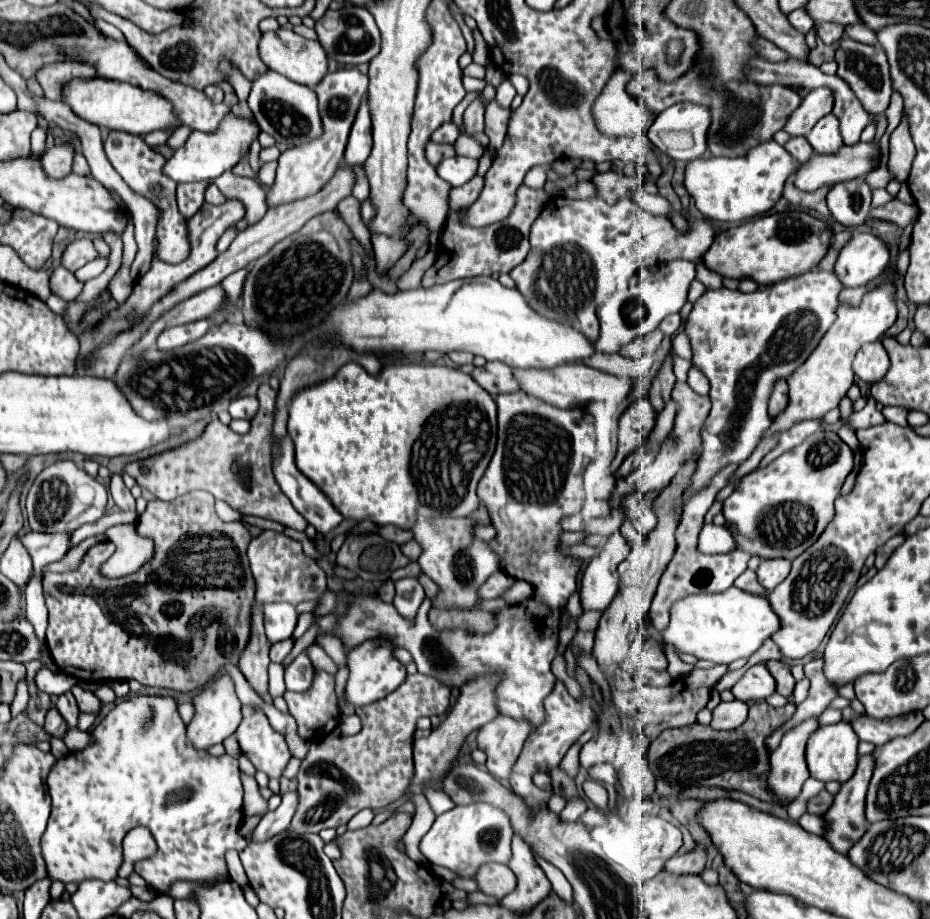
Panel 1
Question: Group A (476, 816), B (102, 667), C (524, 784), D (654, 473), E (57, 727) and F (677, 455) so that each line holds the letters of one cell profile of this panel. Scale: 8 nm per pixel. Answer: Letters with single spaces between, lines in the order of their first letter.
A
B
C
D F
E

